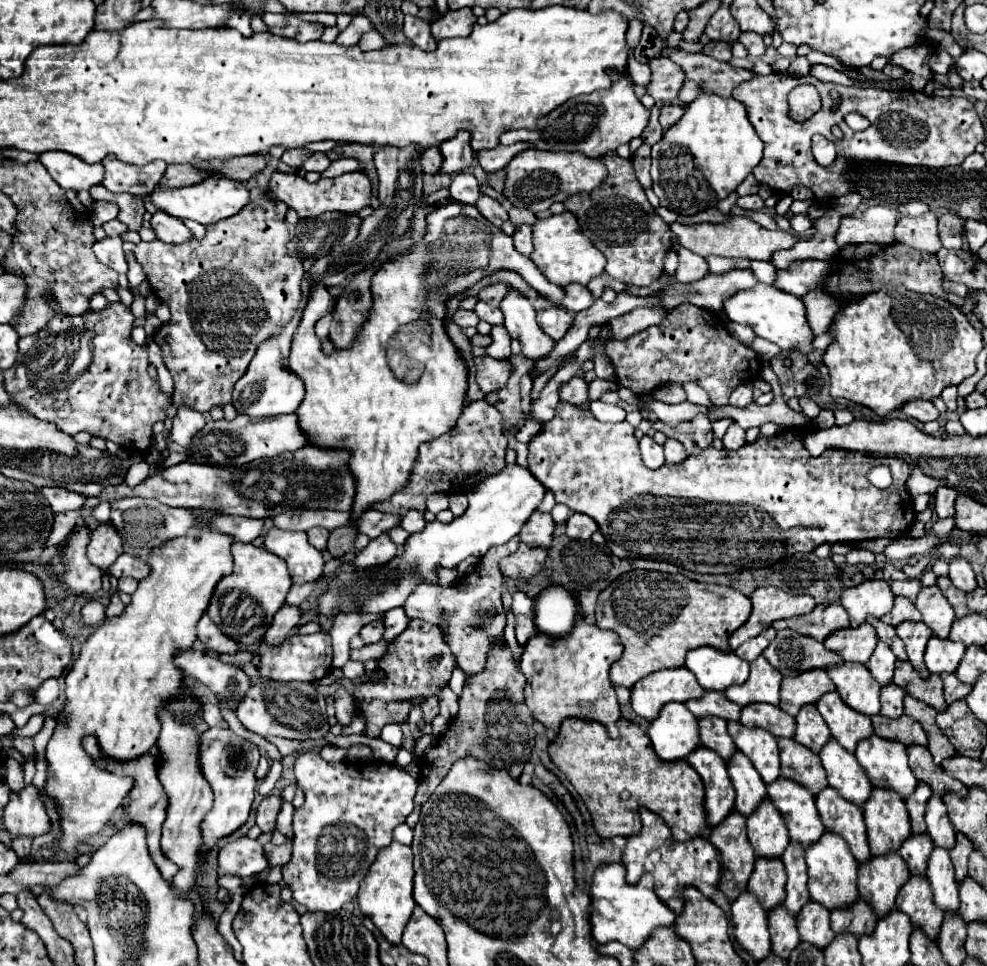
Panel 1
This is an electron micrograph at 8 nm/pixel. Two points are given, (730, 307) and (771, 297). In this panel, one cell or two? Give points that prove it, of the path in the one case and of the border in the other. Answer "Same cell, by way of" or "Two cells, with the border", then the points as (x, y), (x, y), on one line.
Same cell, by way of (756, 299)

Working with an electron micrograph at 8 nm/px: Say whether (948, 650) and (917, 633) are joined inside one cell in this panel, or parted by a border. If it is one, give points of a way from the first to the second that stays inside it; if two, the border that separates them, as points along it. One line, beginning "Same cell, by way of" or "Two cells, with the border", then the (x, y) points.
Two cells, with the border (931, 674), (928, 671), (928, 669), (926, 669), (924, 663), (924, 653), (926, 645), (928, 644), (928, 641), (930, 640), (930, 637), (933, 634)

